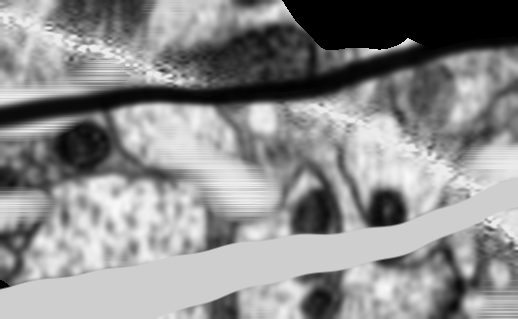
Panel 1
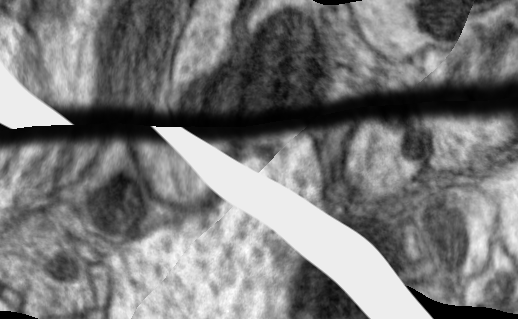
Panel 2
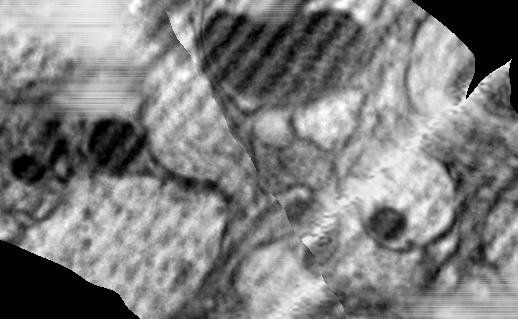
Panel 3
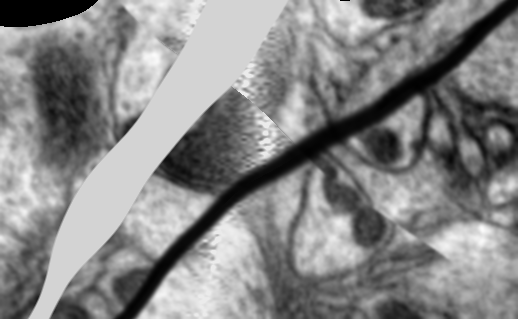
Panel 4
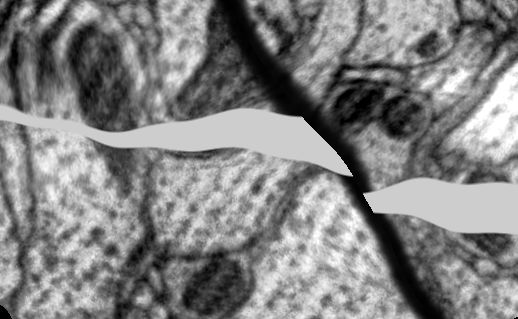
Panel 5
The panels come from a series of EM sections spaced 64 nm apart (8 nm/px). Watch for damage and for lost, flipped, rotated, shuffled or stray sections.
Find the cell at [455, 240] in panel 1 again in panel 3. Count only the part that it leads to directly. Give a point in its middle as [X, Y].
[447, 278]

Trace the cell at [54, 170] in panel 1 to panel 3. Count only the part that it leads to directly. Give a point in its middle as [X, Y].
[77, 163]

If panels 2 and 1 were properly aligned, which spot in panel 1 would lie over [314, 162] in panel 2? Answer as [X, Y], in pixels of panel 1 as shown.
[203, 229]

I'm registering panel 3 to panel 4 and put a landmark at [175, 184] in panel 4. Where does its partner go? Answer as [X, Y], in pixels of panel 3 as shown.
[195, 47]

